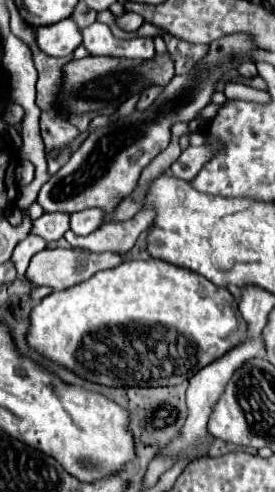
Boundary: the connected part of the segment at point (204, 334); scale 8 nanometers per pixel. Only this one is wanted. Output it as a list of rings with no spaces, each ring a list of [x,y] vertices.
[[[157,259],[123,261],[121,265],[117,265],[113,269],[105,269],[101,273],[95,273],[89,281],[77,283],[77,285],[65,289],[65,291],[53,291],[51,295],[47,295],[41,303],[37,303],[33,307],[29,321],[31,321],[31,325],[29,325],[29,333],[27,333],[27,345],[29,345],[31,351],[37,351],[45,359],[73,371],[81,379],[87,379],[87,381],[97,383],[97,385],[105,385],[105,387],[123,387],[123,389],[127,389],[127,387],[173,387],[173,385],[181,385],[183,381],[189,381],[199,369],[203,369],[205,365],[223,357],[223,353],[227,353],[231,347],[239,345],[245,339],[245,321],[243,321],[243,317],[237,309],[235,299],[231,297],[231,293],[227,289],[215,287],[209,279],[205,279],[205,277],[201,277],[201,275],[189,271],[189,269],[183,269],[183,267],[165,263],[165,261],[157,261]]]

